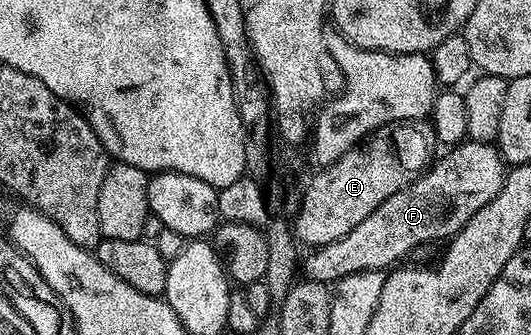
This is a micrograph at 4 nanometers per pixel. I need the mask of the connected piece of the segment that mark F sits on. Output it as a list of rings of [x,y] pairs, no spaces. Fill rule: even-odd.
[[[465,140],[449,148],[445,157],[437,156],[430,168],[411,181],[402,191],[390,195],[354,231],[334,239],[328,245],[313,248],[298,269],[305,281],[335,283],[346,275],[363,269],[383,269],[395,266],[411,249],[427,241],[447,242],[475,213],[504,186],[506,162],[495,144],[487,145]]]

